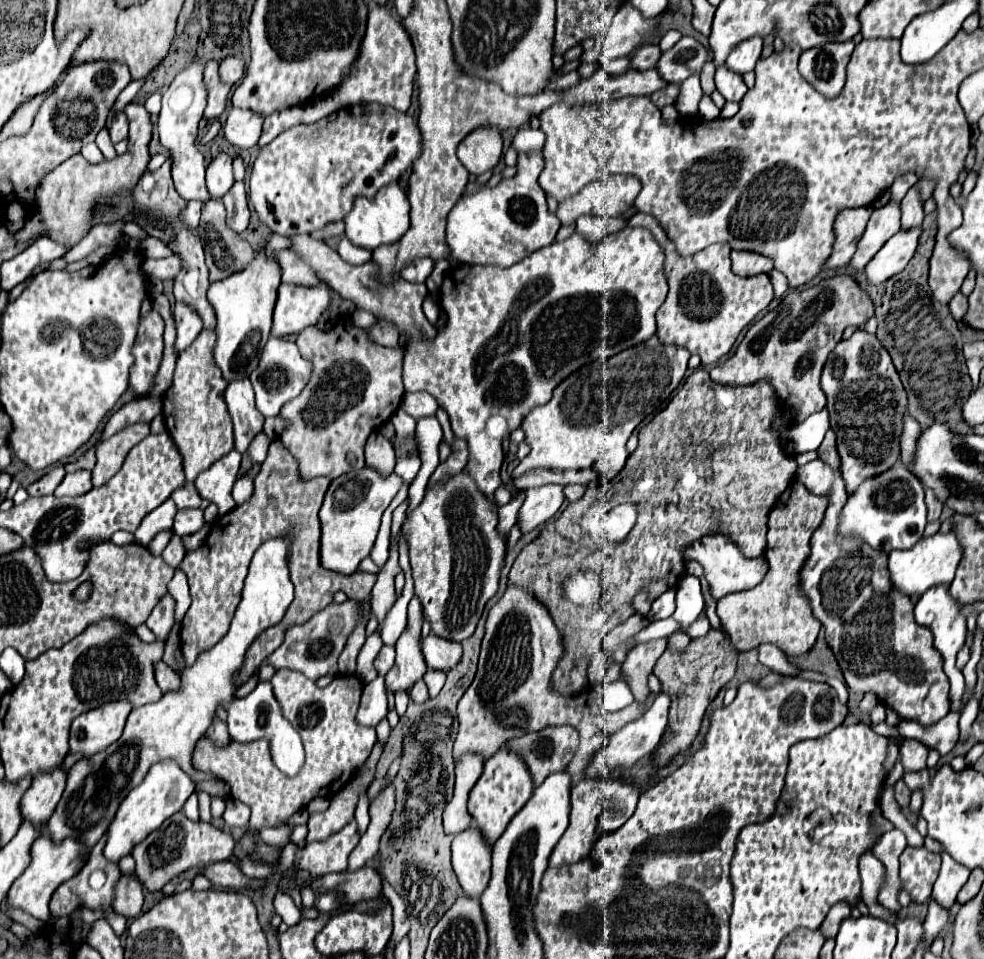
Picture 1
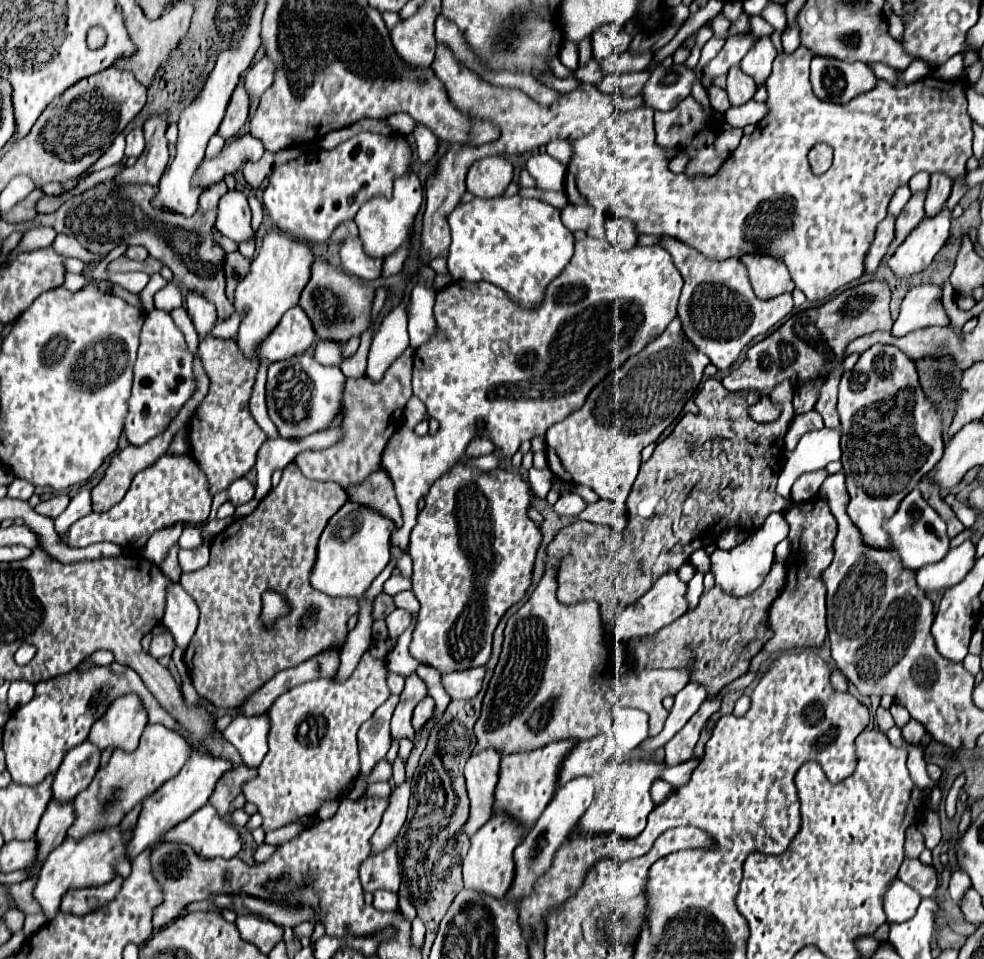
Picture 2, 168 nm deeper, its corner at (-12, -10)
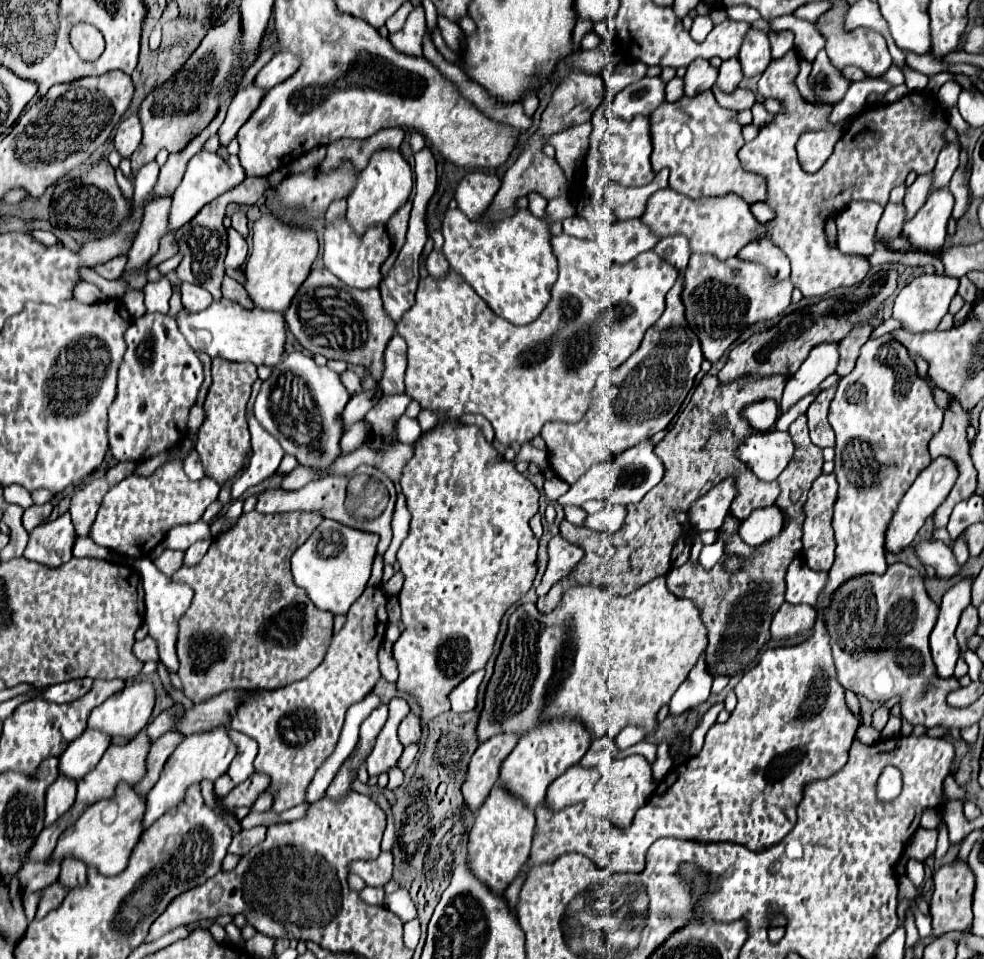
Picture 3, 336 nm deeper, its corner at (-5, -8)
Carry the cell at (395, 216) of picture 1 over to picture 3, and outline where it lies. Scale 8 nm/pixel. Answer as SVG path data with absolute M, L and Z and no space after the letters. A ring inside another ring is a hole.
M381 150L375 152L367 164L367 168L359 174L357 186L347 198L347 222L351 228L363 236L369 226L387 224L391 216L409 200L411 196L411 168L399 154L399 150Z

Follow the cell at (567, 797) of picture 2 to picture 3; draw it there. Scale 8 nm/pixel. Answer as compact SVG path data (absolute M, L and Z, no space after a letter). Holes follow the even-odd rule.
M571 766L565 774L553 780L547 788L545 804L551 810L563 810L571 804L583 802L599 780L599 772L595 768Z

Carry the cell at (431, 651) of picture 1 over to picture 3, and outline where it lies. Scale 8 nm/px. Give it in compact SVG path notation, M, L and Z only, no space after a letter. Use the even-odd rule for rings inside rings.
M477 670L475 674L467 676L459 686L455 686L455 690L451 690L449 700L451 700L451 710L453 712L467 712L475 708L477 702L477 688L483 680L485 670Z

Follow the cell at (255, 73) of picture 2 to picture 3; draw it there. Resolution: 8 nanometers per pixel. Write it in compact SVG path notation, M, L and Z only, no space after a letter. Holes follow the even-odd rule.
M277 52L255 76L255 86L263 88L263 90L269 90L273 88L275 84L283 82L285 78L289 78L295 68L299 66L299 58L295 54L287 54L287 52Z

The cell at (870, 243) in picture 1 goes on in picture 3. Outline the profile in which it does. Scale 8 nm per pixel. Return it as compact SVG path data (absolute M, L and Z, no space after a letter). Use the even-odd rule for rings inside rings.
M931 174L917 176L917 180L907 188L907 194L903 200L905 220L911 220L917 214L917 210L925 204L929 192L931 192Z

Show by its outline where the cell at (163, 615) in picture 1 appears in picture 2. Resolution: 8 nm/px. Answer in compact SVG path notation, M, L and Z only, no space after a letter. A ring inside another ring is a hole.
M166 632L166 634L160 634L160 636L154 636L152 638L152 644L150 644L150 656L154 658L162 658L162 656L170 656L174 650L174 640L172 636Z

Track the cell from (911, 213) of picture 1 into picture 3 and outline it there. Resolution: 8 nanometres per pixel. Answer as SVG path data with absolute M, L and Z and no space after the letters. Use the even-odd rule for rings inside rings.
M949 144L941 150L939 158L937 158L937 166L933 170L933 190L941 190L949 184L953 172L959 166L959 146L957 144Z

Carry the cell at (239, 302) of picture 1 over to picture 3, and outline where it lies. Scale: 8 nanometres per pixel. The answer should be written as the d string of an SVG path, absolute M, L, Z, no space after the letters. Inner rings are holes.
M263 216L253 226L253 250L245 262L245 290L257 308L285 312L307 278L313 260L319 254L315 232L285 226L273 216Z

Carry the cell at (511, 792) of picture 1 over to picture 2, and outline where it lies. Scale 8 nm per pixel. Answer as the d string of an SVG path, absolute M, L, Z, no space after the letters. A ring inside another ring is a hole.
M560 740L552 742L544 748L536 748L530 752L518 752L518 754L506 754L500 762L500 782L496 786L496 812L506 812L514 820L518 820L524 826L532 826L538 816L544 812L548 802L552 800L556 792L556 780L562 768L564 758L574 748L576 740Z

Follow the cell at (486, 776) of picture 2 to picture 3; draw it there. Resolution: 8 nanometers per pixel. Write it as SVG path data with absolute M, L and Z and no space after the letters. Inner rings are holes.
M515 734L493 736L487 742L483 742L471 756L465 782L461 786L465 804L471 808L471 812L477 812L479 806L487 800L487 794L497 782L499 766L505 760L505 756L515 748L517 740L519 736Z

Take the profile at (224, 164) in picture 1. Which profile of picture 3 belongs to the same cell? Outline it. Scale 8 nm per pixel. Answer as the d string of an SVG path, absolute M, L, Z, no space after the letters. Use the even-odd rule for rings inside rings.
M233 226L227 228L227 258L225 258L227 268L235 270L243 266L247 260L247 252L249 252L247 240Z

